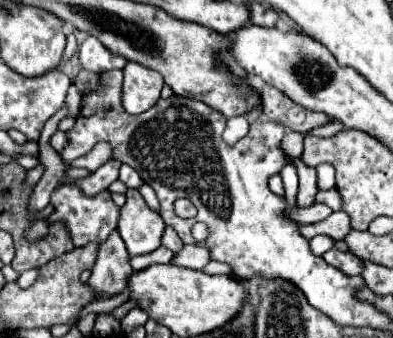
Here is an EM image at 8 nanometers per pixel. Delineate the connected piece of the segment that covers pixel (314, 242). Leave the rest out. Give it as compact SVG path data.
M317 235L313 239L309 239L309 249L313 255L321 257L325 251L329 251L333 247L333 239L327 235Z

